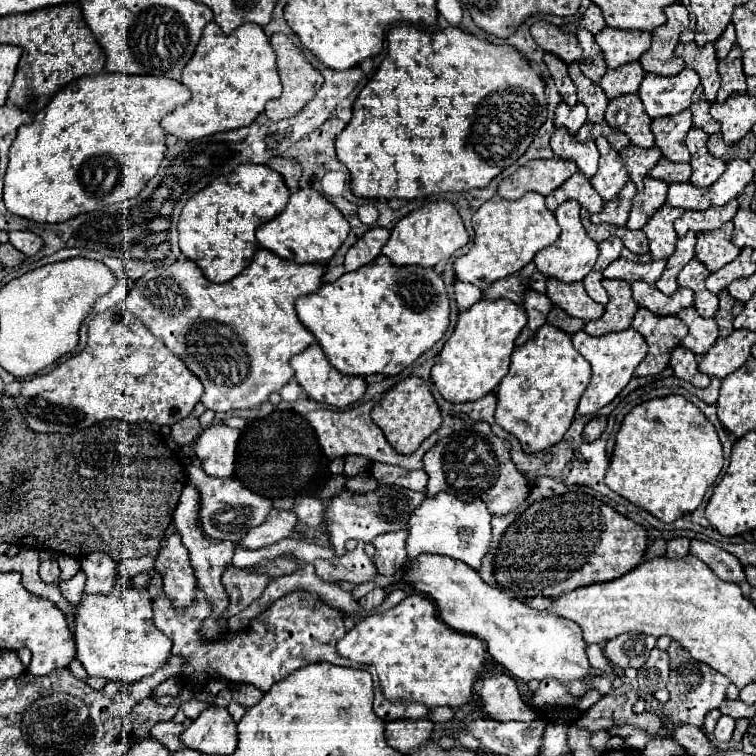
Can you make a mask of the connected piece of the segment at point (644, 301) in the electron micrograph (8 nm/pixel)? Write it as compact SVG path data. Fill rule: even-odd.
M637 280L631 284L631 290L633 290L633 300L657 316L677 314L681 308L693 306L693 290L689 288L677 288L675 294L665 296L655 288L655 284Z

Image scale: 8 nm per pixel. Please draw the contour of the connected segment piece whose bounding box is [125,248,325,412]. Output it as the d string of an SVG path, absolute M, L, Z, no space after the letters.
M259 248L259 250L255 252L255 256L253 256L253 262L251 262L241 274L237 274L233 280L229 280L229 282L225 282L225 284L215 284L215 282L211 282L211 280L207 280L207 278L203 276L201 268L199 268L193 260L183 260L183 262L177 260L177 262L171 264L171 266L161 266L161 268L155 268L155 270L151 270L151 272L147 272L145 276L141 276L141 278L133 284L133 288L129 290L129 294L127 294L127 298L125 298L125 306L127 306L127 310L129 310L137 320L141 320L157 338L161 338L161 340L167 344L167 348L169 348L175 356L179 356L179 358L183 360L183 364L203 382L205 392L203 392L203 396L201 396L201 402L203 402L209 410L213 410L213 412L229 412L229 410L239 410L239 408L255 408L255 406L267 402L267 398L269 398L271 392L279 392L287 382L293 380L295 372L293 372L293 368L289 366L289 358L291 358L293 354L299 354L301 350L305 350L307 346L313 344L315 336L299 322L299 318L297 318L297 314L295 314L293 302L295 302L297 296L305 296L305 294L317 292L319 286L321 286L323 272L325 272L325 270L323 270L321 264L293 264L293 262L283 260L281 256L277 256L277 254L273 254L273 252L265 250L265 248Z

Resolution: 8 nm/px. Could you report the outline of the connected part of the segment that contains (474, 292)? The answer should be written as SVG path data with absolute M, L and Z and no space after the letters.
M455 282L455 302L461 310L467 310L481 300L481 290L469 282Z

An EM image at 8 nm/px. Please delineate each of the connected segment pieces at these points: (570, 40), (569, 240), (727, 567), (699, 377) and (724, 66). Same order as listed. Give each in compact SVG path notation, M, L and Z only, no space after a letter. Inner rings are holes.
M543 20L535 22L531 26L531 36L535 38L535 42L545 52L557 54L567 64L571 64L573 60L579 60L581 54L583 54L581 44L577 42L577 36L561 32L555 24L549 24L549 22L543 22Z
M567 200L567 202L563 202L555 210L555 218L557 218L557 222L559 222L559 226L561 226L563 232L561 232L561 236L557 238L555 244L543 248L533 258L533 262L535 262L535 266L537 266L539 272L543 272L549 278L557 278L557 280L561 280L565 284L583 280L587 276L587 272L593 268L593 264L597 260L597 254L599 254L597 242L593 242L587 236L587 232L583 230L583 224L579 220L579 210L581 210L581 206L575 200Z
M691 540L691 554L695 558L699 558L701 562L705 562L723 580L735 582L735 584L745 582L745 572L743 572L741 562L727 550L715 546L715 544L709 544L709 542Z
M677 346L673 350L669 364L671 364L677 378L687 380L697 388L707 388L709 382L711 382L709 376L705 376L703 372L697 370L697 356L693 352L689 352L687 348L683 348L683 346Z
M733 46L727 58L719 60L719 76L721 76L721 88L717 94L717 102L725 102L733 92L745 92L745 72L741 62L741 48Z

